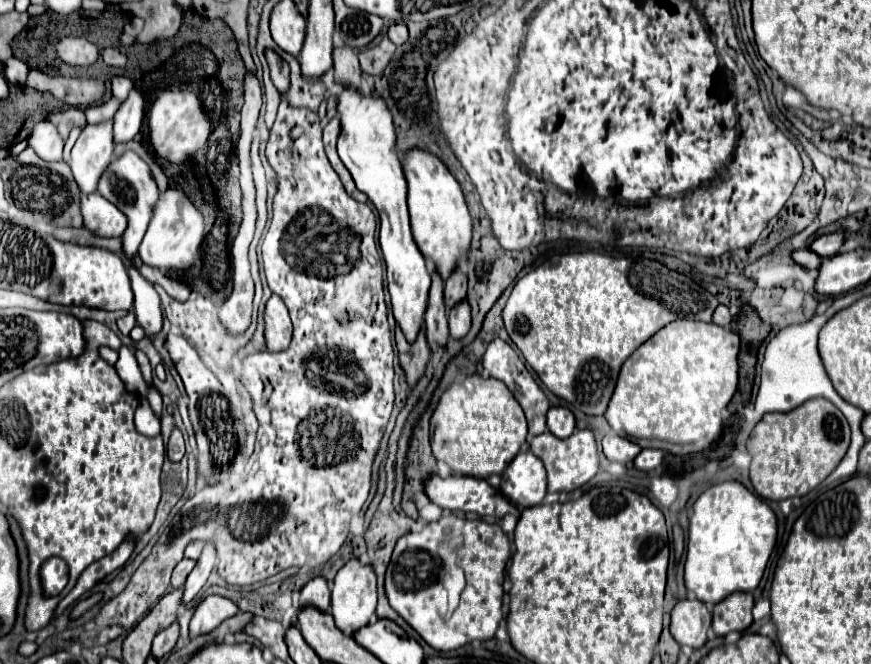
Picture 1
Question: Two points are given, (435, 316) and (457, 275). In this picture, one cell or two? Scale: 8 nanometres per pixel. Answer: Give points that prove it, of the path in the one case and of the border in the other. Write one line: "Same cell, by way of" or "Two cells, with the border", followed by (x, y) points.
Two cells, with the border (445, 280), (444, 299), (447, 310)

